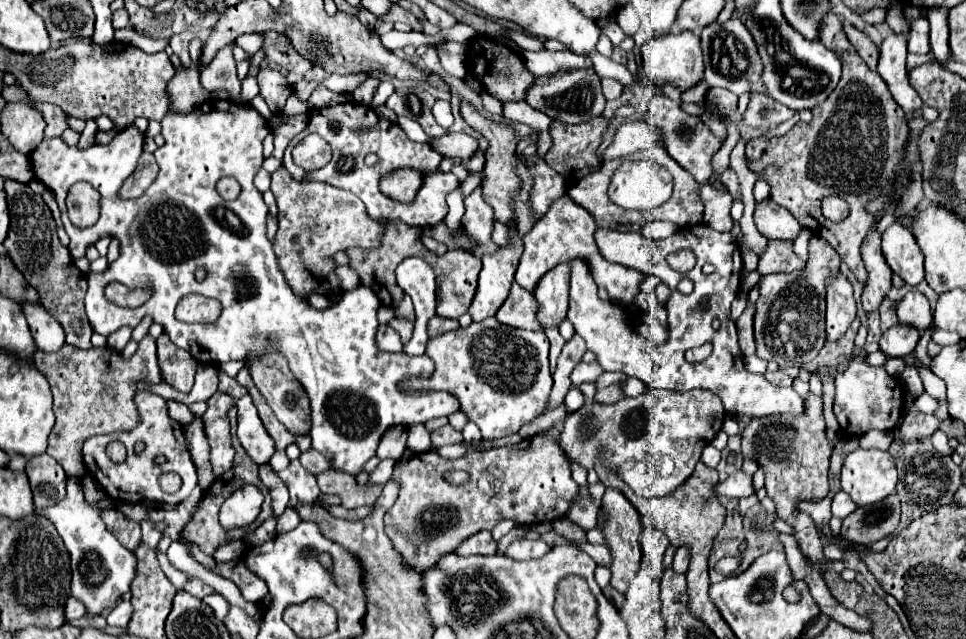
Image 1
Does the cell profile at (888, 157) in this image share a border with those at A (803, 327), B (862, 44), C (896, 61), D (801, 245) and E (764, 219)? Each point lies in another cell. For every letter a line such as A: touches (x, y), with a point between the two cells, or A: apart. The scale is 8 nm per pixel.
A: touches (830, 245)
B: touches (856, 49)
C: touches (892, 95)
D: touches (808, 229)
E: touches (786, 209)

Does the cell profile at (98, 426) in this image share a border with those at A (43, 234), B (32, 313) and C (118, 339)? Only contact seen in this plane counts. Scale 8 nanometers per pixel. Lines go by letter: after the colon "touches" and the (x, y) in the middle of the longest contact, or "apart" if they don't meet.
A: touches (78, 347)
B: touches (51, 352)
C: touches (113, 349)

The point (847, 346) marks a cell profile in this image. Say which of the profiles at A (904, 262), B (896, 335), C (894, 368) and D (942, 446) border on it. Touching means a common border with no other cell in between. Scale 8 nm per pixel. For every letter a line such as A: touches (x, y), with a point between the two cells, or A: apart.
A: apart
B: apart
C: apart
D: apart

